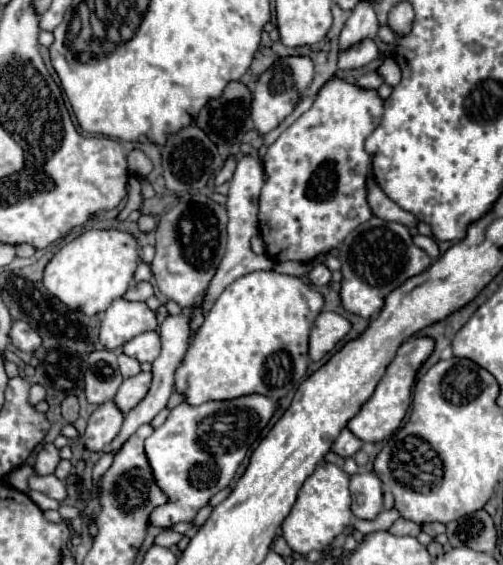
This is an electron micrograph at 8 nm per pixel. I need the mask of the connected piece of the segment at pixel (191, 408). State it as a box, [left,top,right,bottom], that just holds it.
[145,395,279,529]

